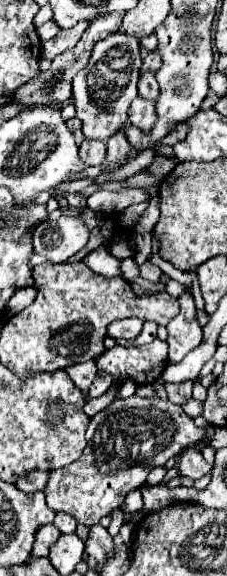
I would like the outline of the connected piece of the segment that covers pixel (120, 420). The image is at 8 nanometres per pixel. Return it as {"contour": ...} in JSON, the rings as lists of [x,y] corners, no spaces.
{"contour":[[[138,395],[116,399],[104,411],[94,415],[86,431],[86,441],[88,445],[78,461],[50,473],[44,491],[52,511],[68,513],[86,527],[98,525],[104,515],[122,507],[124,497],[142,487],[154,467],[166,465],[170,457],[178,457],[190,445],[210,445],[206,431],[196,427],[194,419],[190,419],[180,405],[160,397]]]}

